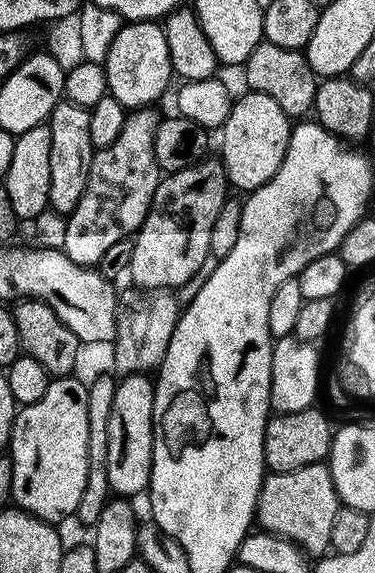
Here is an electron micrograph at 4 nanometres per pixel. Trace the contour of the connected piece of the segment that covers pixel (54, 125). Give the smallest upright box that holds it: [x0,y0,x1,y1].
[47,101,93,217]

